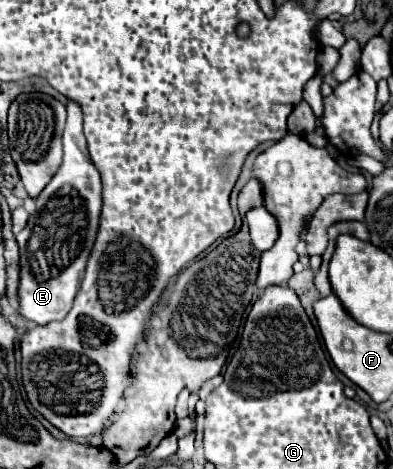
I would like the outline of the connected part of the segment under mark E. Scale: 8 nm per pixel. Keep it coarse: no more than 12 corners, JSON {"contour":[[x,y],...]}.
{"contour":[[68,101],[64,161],[20,245],[20,313],[72,309],[102,211],[102,179]]}

